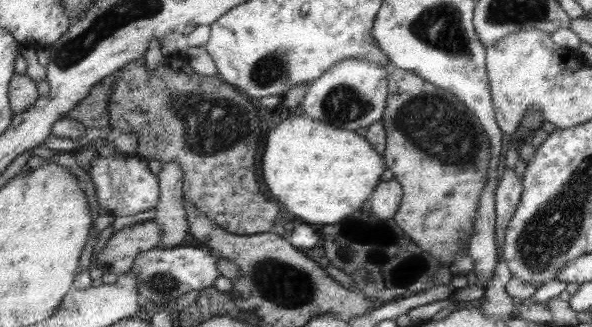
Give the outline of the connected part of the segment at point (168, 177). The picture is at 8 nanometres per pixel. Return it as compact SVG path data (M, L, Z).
M176 161L165 162L158 174L158 180L161 185L160 204L157 208L157 215L153 221L157 222L162 227L162 241L158 247L159 249L174 248L185 239L188 232L188 221L186 218L186 211L184 210L184 183L183 170L180 163Z

